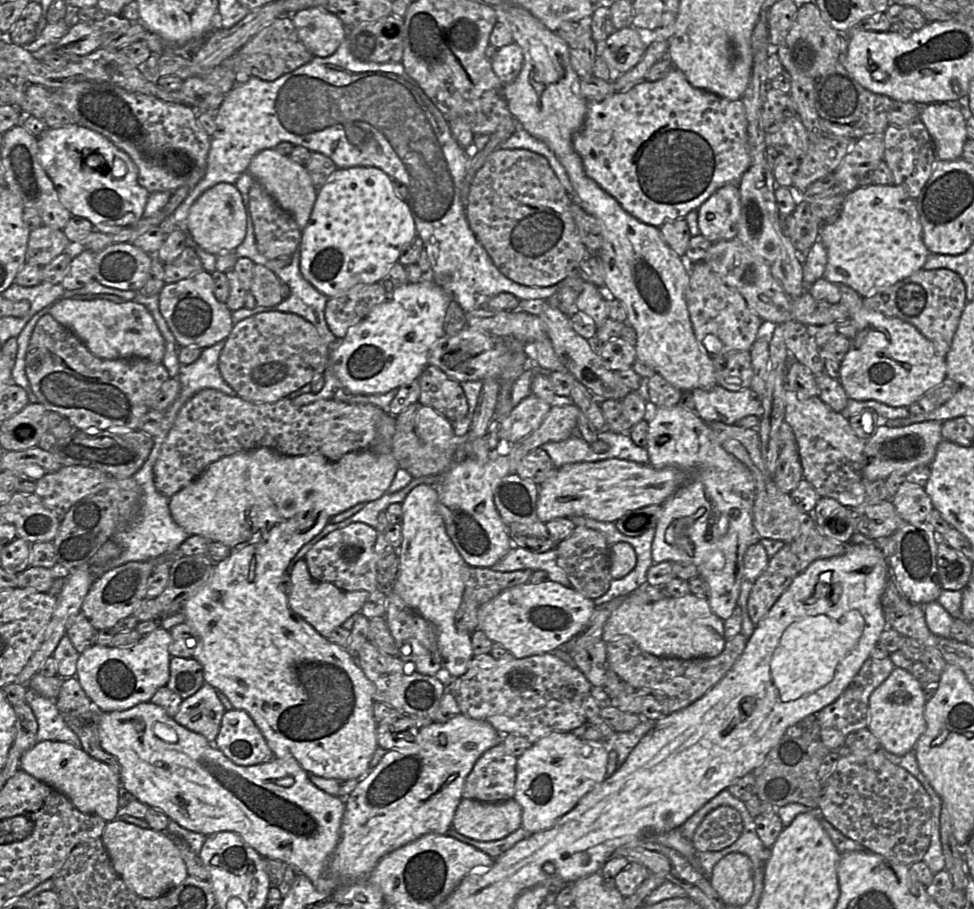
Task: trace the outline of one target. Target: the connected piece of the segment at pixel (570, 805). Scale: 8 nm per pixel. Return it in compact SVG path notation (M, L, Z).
M554 732L533 743L517 758L513 799L522 808L522 827L532 834L551 828L607 778L608 755L600 741L583 739L571 732Z

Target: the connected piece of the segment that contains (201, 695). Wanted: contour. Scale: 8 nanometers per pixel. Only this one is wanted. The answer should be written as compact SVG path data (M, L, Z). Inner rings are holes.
M204 683L194 695L182 701L173 717L177 723L202 735L213 745L226 712L215 690L210 684Z

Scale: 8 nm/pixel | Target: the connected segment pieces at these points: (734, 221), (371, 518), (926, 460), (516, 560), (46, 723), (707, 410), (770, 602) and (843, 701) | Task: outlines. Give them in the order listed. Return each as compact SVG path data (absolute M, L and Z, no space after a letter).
M738 185L719 188L697 209L700 234L711 243L737 238L740 213Z
M430 475L430 476L423 476L420 478L413 478L412 481L402 490L395 492L395 493L386 492L383 496L381 496L377 500L367 502L360 511L358 511L356 514L352 515L351 517L349 517L341 522L338 522L336 524L328 523L316 537L314 537L311 541L309 541L307 544L305 544L298 551L298 553L291 560L291 563L287 569L287 572L291 572L291 569L293 568L295 562L304 558L306 553L315 543L317 543L320 539L322 539L328 533L330 533L334 530L344 528L344 527L348 526L349 524L355 523L355 522L362 522L362 523L368 524L369 526L371 526L373 528L377 528L378 515L382 511L386 511L387 508L393 503L403 503L406 496L409 494L409 492L417 485L420 485L420 484L434 485L434 484L436 484L437 476L438 475Z
M936 420L902 427L879 425L865 443L864 476L870 481L885 480L891 473L907 475L918 466L929 466L935 457L937 446L943 440L941 426L942 422Z
M513 546L491 569L501 572L522 569L543 570L547 572L548 580L557 582L566 588L573 588L565 571L557 564L556 548L537 553L522 546Z
M27 688L26 702L38 723L37 742L60 741L71 744L76 748L82 748L79 737L63 720L54 699L45 698Z
M721 385L711 390L696 388L693 391L695 412L705 422L723 422L737 425L742 418L750 415L761 417L761 400L752 389L729 391Z
M790 543L771 558L766 570L756 579L748 597L748 614L757 625L800 573L800 564Z
M890 654L880 660L869 657L840 697L816 714L816 720L821 727L820 740L830 751L836 751L844 746L844 741L848 734L867 728L870 695L889 677L894 667Z

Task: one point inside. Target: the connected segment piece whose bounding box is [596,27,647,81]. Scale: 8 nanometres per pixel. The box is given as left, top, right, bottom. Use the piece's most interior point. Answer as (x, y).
(622, 50)

